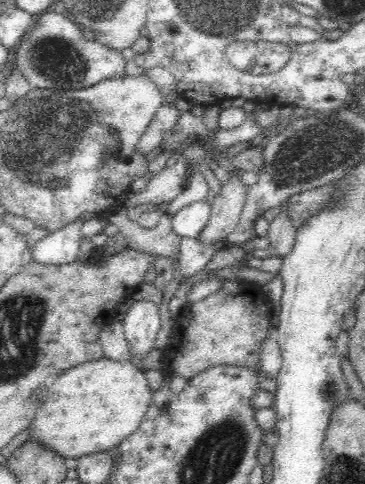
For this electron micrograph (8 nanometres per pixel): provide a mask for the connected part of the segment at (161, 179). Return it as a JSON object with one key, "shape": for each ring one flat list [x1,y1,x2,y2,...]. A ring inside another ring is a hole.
{"shape":[[181,151,170,154,165,166,159,172,149,175,149,183,145,190,129,192,123,201,124,207,138,207,147,204,169,204,183,191,183,181,186,175,185,157]]}

